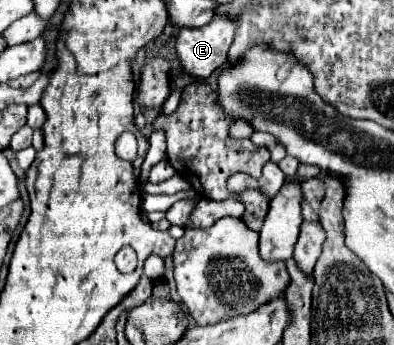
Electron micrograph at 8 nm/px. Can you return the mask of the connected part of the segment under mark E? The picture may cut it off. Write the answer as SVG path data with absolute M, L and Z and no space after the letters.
M214 17L204 29L182 29L176 37L176 57L180 69L196 79L206 79L228 61L228 49L234 41L236 21Z

